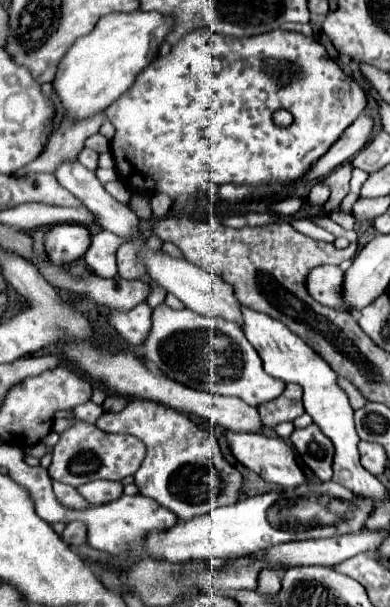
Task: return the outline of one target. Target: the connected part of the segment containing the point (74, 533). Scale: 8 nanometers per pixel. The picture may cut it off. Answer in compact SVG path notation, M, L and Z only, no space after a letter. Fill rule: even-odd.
M75 520L75 522L69 522L65 532L63 532L63 540L69 544L69 546L81 546L87 542L87 528L85 528L85 522L81 520Z

